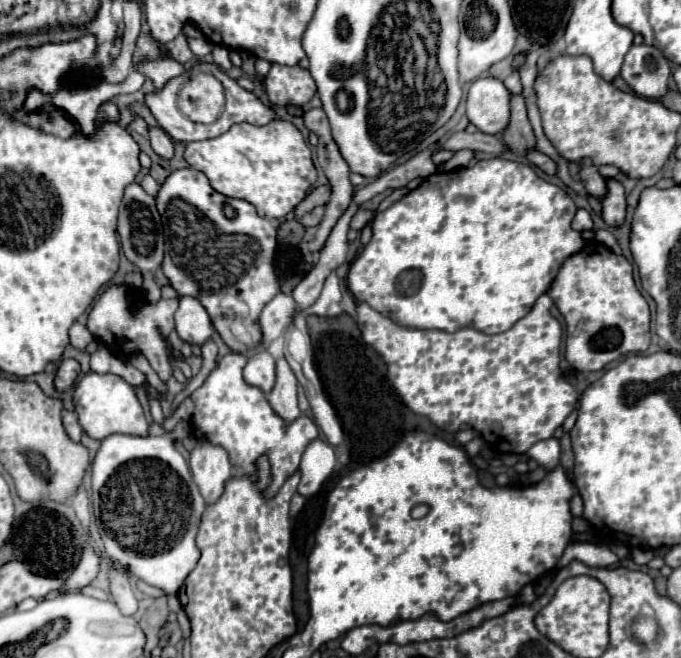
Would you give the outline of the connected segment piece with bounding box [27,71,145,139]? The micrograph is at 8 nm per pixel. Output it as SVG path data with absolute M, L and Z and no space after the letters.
M133 71L123 83L97 81L89 89L63 87L55 95L39 95L39 91L31 91L31 95L27 97L27 109L37 107L41 103L57 103L59 107L63 107L67 113L71 113L79 121L83 137L91 139L95 135L93 133L95 131L93 115L97 113L99 103L103 103L107 99L113 99L115 95L121 95L121 93L139 91L143 81L145 81L145 77L139 71Z

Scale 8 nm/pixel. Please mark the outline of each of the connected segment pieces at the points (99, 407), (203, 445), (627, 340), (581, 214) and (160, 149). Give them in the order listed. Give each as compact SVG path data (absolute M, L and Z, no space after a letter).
M95 371L85 373L73 391L73 405L75 413L79 417L79 425L83 431L93 439L105 439L113 433L125 433L125 435L147 435L147 421L141 409L141 403L137 401L135 387L129 385L123 377L105 373L99 375Z
M197 441L191 451L191 473L205 503L215 503L223 495L225 483L231 477L231 461L227 451L207 441Z
M599 241L571 255L551 283L549 297L565 317L565 359L575 371L601 371L627 353L643 353L651 343L649 305L637 291L633 267Z
M579 209L577 215L575 215L575 219L573 219L573 227L575 227L575 231L587 231L587 229L593 229L593 221L591 221L589 211Z
M151 127L151 129L149 129L149 139L151 139L153 151L155 151L159 157L163 157L163 159L171 159L171 157L173 157L173 141L171 141L171 137L169 137L163 129Z

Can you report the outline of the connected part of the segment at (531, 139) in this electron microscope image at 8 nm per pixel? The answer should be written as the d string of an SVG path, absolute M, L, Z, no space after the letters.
M511 95L511 119L503 131L503 137L517 155L525 155L527 149L535 149L535 135L527 119L523 95Z

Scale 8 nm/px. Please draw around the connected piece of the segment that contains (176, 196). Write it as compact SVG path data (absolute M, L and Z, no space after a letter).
M191 167L173 171L157 193L157 211L163 223L165 237L165 259L163 273L179 295L195 295L207 309L213 327L219 331L223 341L231 351L251 353L259 349L259 325L257 319L267 301L271 301L279 283L273 271L273 255L277 247L277 225L271 219L257 215L251 203L241 199L231 199L217 193L209 179Z

